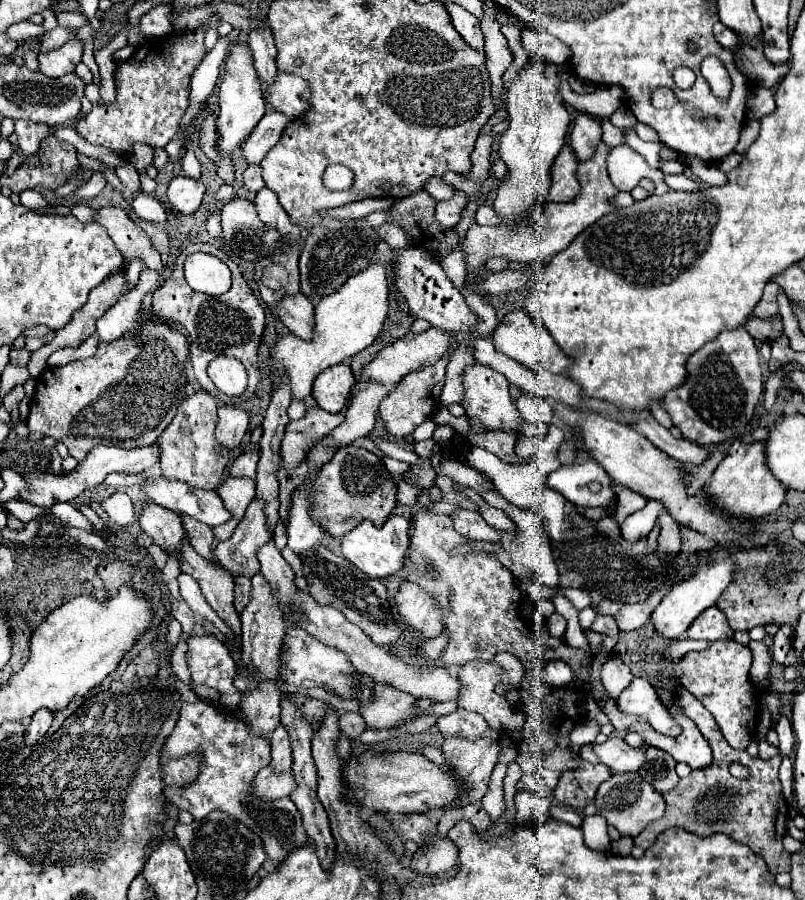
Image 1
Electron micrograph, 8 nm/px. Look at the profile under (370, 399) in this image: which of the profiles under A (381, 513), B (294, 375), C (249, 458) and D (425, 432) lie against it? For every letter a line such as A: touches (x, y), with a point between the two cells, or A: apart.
A: touches (344, 446)
B: apart
C: apart
D: apart

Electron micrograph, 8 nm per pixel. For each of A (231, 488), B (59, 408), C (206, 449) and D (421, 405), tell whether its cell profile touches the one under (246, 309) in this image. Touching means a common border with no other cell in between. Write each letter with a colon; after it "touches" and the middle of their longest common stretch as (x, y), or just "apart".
A: apart
B: touches (188, 349)
C: touches (209, 393)
D: apart

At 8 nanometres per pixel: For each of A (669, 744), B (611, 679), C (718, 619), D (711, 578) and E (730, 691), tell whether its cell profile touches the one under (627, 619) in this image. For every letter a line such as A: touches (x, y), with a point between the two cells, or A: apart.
A: apart
B: apart
C: apart
D: touches (655, 607)
E: apart

